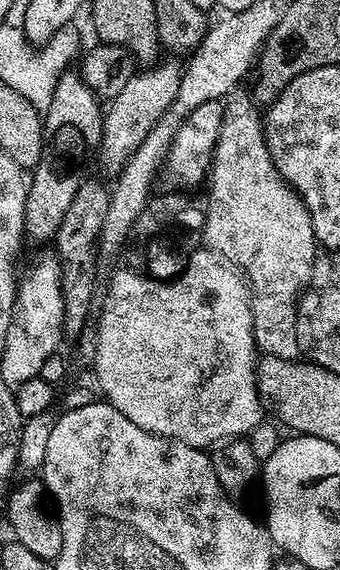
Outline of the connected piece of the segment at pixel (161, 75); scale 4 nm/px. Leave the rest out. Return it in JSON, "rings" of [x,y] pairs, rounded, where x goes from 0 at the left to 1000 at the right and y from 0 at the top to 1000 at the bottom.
{"rings":[[[479,111],[388,132],[353,168],[315,182],[306,237],[288,260],[294,286],[312,298],[341,304],[368,293],[397,263],[429,246],[429,237],[497,200],[506,179],[524,168],[535,118],[518,111]]]}

